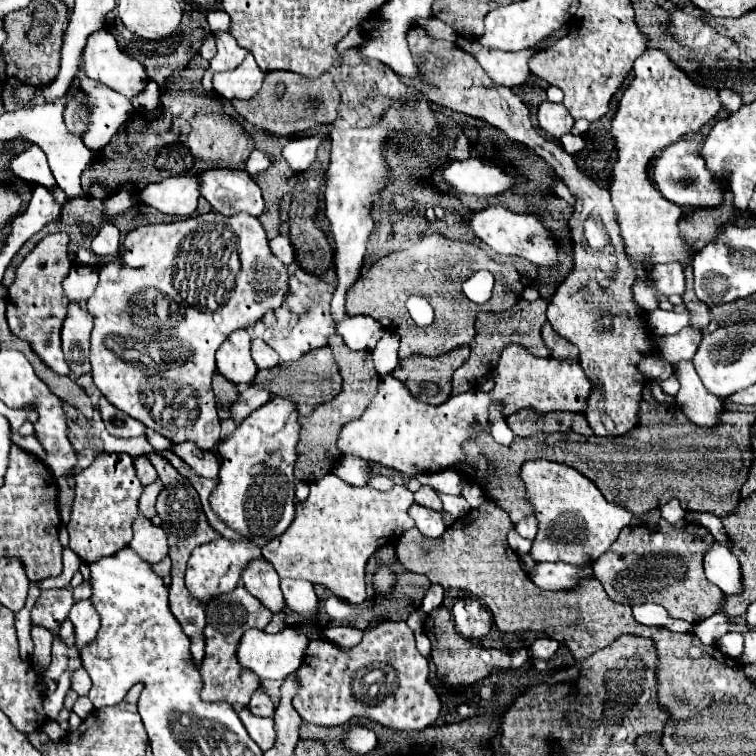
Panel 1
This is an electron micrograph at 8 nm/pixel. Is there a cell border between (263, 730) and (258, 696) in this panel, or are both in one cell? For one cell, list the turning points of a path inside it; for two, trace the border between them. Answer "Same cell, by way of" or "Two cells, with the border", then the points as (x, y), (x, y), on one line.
Two cells, with the border (247, 706), (247, 709), (250, 709), (255, 715), (258, 715), (259, 717), (274, 718)

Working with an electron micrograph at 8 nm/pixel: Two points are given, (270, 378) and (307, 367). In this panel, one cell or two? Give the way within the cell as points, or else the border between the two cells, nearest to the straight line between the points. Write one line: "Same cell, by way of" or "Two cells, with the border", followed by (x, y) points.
Same cell, by way of (288, 376)

